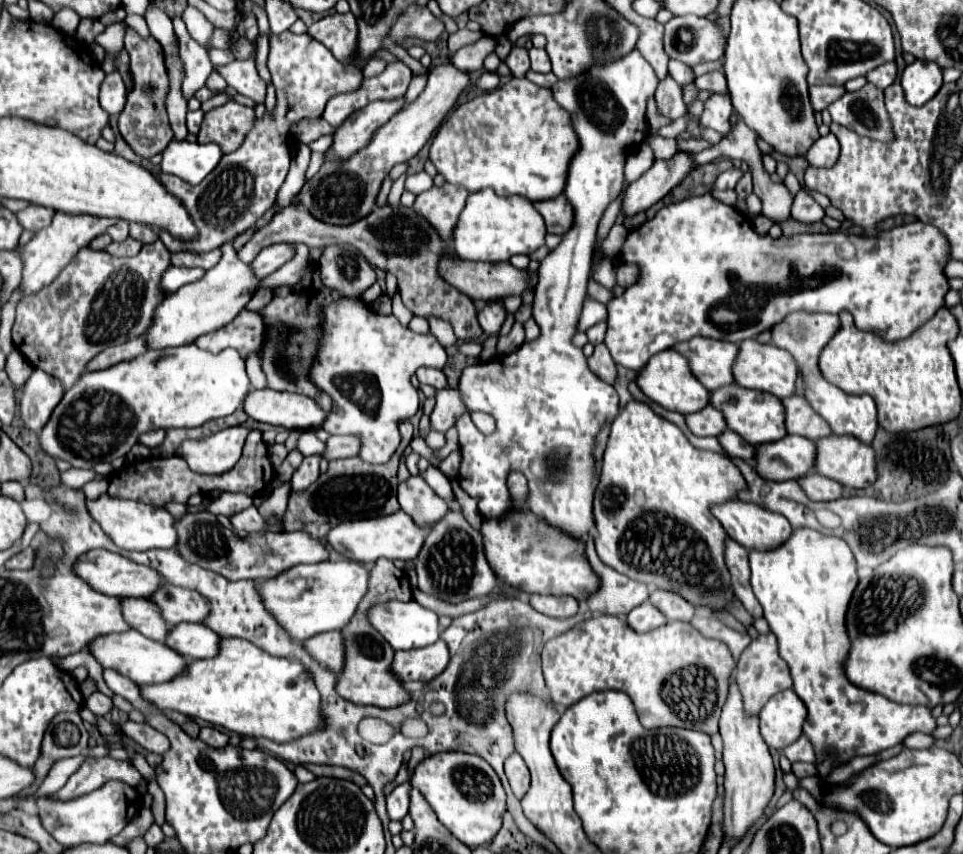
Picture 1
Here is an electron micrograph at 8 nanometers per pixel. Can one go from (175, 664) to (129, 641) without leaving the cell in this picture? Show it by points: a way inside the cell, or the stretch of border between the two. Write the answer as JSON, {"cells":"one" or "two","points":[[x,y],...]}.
{"cells":"one","points":[[158,662]]}

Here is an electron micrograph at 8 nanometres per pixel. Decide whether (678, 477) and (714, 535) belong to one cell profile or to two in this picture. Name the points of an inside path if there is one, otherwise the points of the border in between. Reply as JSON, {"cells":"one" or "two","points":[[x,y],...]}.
{"cells":"one","points":[[685,490],[689,512]]}

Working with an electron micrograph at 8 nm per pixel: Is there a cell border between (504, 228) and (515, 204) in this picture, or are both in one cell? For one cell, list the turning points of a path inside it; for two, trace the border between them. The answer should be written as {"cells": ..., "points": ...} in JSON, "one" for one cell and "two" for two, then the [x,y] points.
{"cells":"one","points":[[519,220]]}

